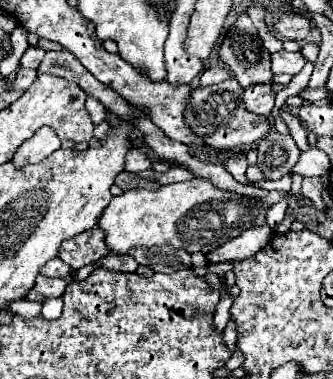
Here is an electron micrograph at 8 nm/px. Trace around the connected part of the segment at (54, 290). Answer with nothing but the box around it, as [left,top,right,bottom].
[26,271,76,301]

